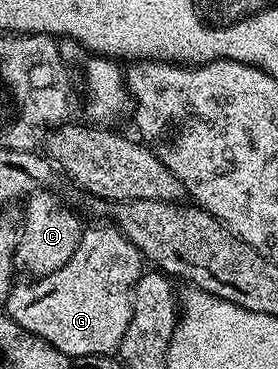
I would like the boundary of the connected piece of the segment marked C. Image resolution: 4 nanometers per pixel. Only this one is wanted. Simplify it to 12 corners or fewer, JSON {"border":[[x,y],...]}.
{"border":[[54,192],[24,203],[16,263],[56,273],[76,253],[84,222]]}

